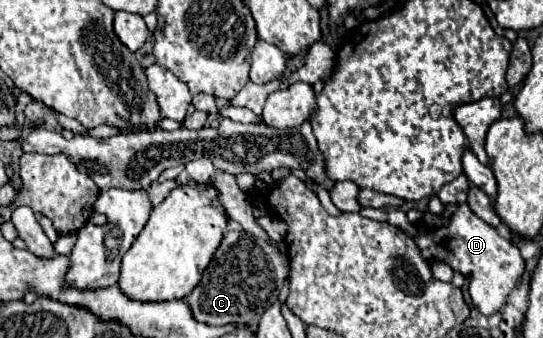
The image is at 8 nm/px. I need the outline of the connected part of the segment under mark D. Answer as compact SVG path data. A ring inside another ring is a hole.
M459 204L447 226L435 230L419 226L419 232L413 236L413 240L427 262L433 264L437 260L445 260L455 272L463 274L469 280L471 300L475 308L485 316L497 312L507 304L509 294L523 274L523 258L519 254L519 248L511 240L499 236L493 226L479 220L467 204Z

